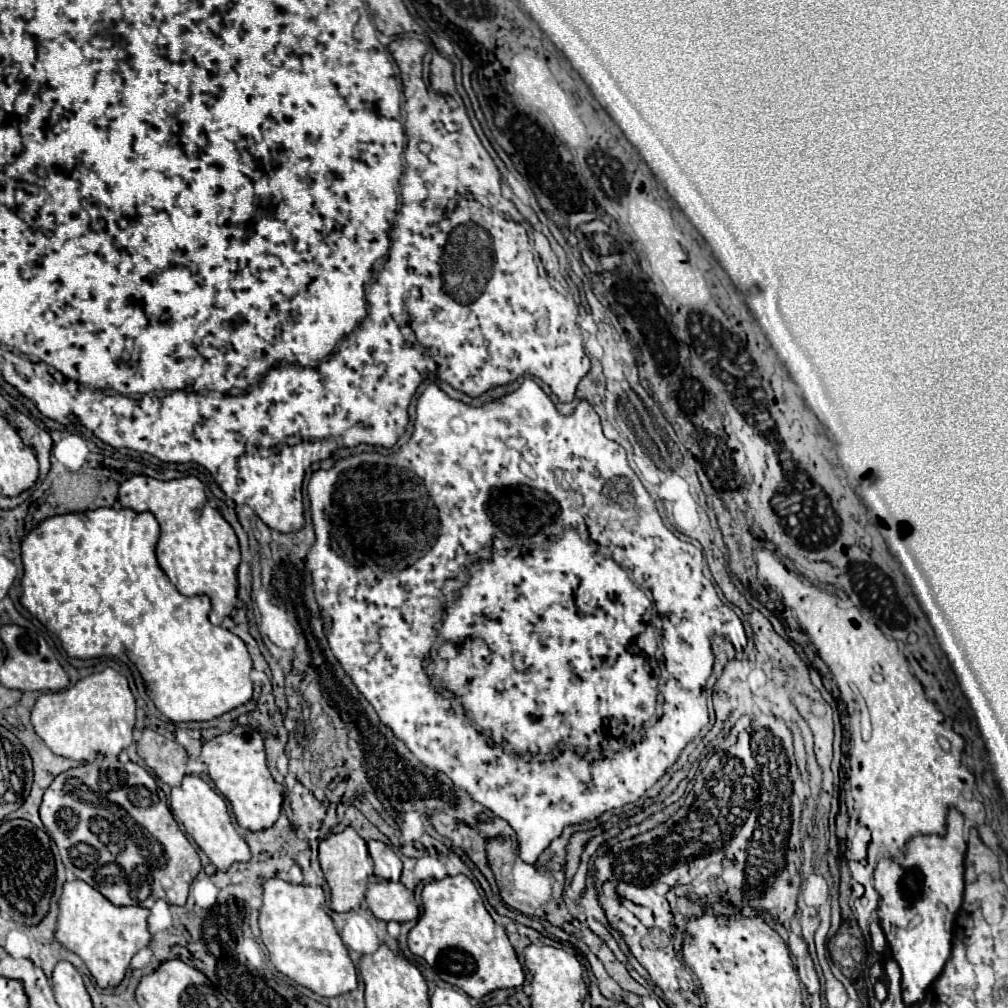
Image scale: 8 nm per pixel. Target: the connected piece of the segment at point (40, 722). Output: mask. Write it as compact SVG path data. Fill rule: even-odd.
M106 668L98 674L90 674L78 680L68 690L46 692L36 700L32 708L32 726L36 734L46 742L46 746L54 754L76 762L92 760L94 752L118 756L134 742L134 722L136 704L128 688L128 680L112 668Z

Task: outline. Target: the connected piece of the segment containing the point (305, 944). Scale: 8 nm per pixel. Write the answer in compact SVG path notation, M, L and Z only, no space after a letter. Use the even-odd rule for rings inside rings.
M280 878L264 882L264 904L260 908L262 942L270 952L270 962L278 972L318 996L340 996L356 990L358 976L348 950L332 922L324 912L326 898L320 886L296 886Z

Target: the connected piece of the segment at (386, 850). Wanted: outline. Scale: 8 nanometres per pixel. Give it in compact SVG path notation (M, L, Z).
M368 840L368 850L370 856L374 860L374 874L386 880L400 880L400 872L402 872L402 862L400 858L394 854L394 850L390 846L386 846L384 842L378 840Z

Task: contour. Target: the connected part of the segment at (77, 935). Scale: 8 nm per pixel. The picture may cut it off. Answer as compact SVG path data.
M84 880L64 882L62 896L58 900L58 922L54 938L84 960L100 988L116 986L122 982L132 956L150 942L146 922L148 914L150 910L142 906L114 906Z

